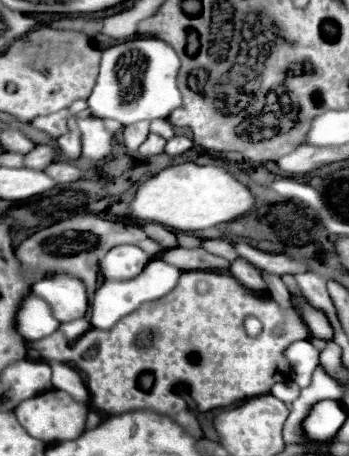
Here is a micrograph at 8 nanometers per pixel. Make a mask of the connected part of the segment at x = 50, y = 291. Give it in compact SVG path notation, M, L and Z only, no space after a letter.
M48 276L32 286L32 290L48 300L52 304L54 316L64 318L64 322L76 320L86 314L88 310L88 298L86 298L86 286L76 276Z

